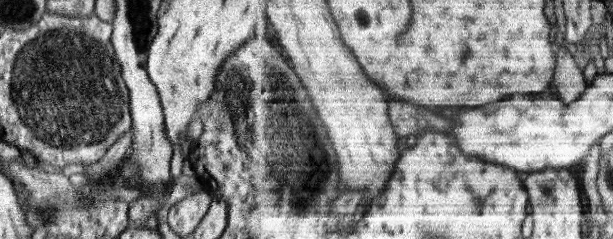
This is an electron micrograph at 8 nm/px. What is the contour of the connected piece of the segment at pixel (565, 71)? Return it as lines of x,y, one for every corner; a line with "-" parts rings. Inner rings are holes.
563,46
559,50
561,54
561,66
559,66
555,85
558,88
560,98
567,102
575,102
588,92
591,82
587,80
583,67
579,66
579,62
575,60
575,56
571,54
571,50
567,46

